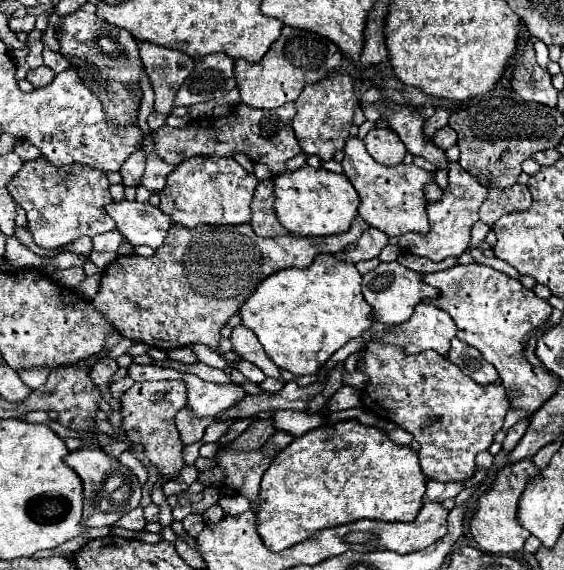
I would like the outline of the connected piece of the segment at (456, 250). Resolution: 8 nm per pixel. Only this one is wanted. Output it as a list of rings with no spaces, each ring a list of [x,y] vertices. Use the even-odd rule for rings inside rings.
[[[459,162],[449,164],[449,186],[443,192],[441,200],[427,204],[429,216],[429,232],[427,234],[403,234],[399,236],[399,248],[405,254],[425,256],[433,262],[441,262],[449,256],[461,256],[471,238],[471,226],[479,220],[479,206],[487,200],[489,190],[481,186],[469,172],[465,172]]]

